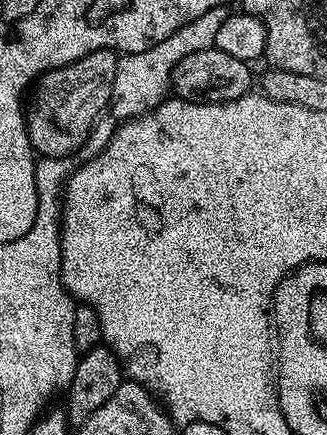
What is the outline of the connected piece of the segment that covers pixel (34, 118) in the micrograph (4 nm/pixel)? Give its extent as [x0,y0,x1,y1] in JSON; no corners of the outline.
[26,49,117,158]

